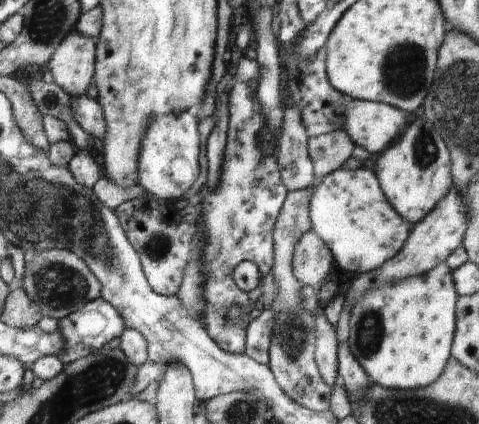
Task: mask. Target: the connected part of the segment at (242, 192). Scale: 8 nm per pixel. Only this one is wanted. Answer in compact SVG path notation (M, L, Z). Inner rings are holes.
M243 56L237 64L237 72L230 84L232 90L231 124L229 144L226 152L223 182L218 189L212 189L203 204L203 219L208 245L205 249L207 272L207 320L204 325L212 337L230 353L243 354L247 347L247 328L252 322L248 314L252 304L262 298L261 286L254 291L243 292L233 280L235 268L244 261L256 264L261 277L274 269L274 229L286 199L290 195L282 180L282 168L276 164L276 156L262 160L256 148L256 136L263 129L264 118L260 114L258 89L262 80L262 68L257 60ZM239 305L243 314L238 321L231 320L231 310Z

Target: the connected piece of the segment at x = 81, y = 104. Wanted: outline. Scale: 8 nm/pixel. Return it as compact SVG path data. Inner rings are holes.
M87 95L74 98L74 111L77 122L101 143L108 135L109 125L104 106L99 99Z

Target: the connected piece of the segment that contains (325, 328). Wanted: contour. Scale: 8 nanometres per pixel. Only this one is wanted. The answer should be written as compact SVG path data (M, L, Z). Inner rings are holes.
M322 310L320 315L316 316L315 334L317 344L315 346L315 362L318 364L320 375L328 384L336 384L339 381L339 345L337 341L337 332Z

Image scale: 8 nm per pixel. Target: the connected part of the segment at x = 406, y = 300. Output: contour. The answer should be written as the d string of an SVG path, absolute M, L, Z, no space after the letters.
M444 262L442 265L436 266L428 273L420 274L420 276L412 276L410 278L402 279L399 282L394 282L392 285L378 285L369 291L351 310L350 318L350 338L348 338L348 347L356 361L362 366L362 370L368 376L370 382L374 385L386 387L391 390L416 390L424 388L424 386L431 385L432 382L438 380L446 370L447 362L450 361L451 348L454 344L455 329L458 328L458 298L459 293L455 287L454 272Z

